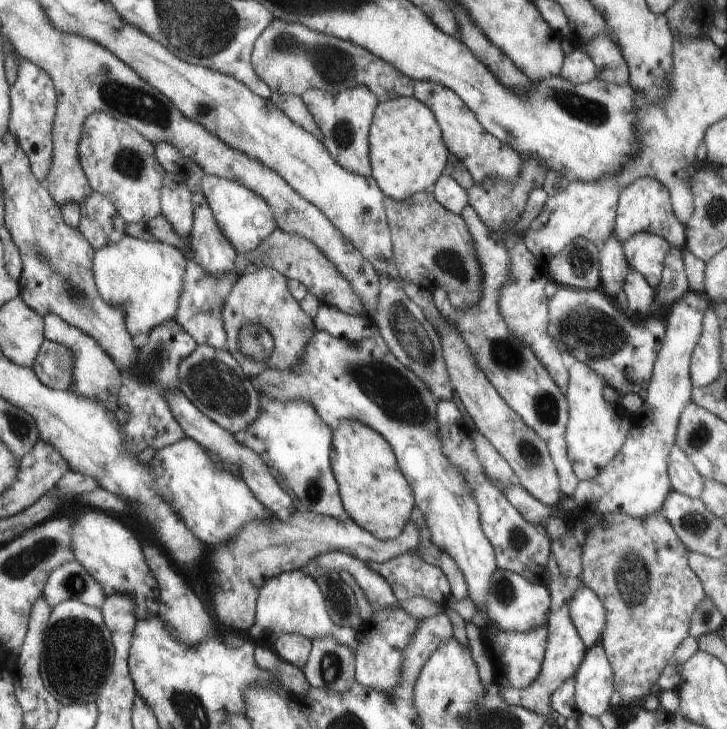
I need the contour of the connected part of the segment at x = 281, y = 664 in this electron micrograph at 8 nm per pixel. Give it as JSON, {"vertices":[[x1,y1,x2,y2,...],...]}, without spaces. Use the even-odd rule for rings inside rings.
{"vertices":[[257,644,257,662,271,670,271,672,277,672,277,676,283,680,283,684,287,684,291,688,293,694,299,694,303,696,305,690,309,690,309,682,305,678,305,672,297,666,297,664,291,664,287,660,283,660,273,648,269,646,259,646]]}

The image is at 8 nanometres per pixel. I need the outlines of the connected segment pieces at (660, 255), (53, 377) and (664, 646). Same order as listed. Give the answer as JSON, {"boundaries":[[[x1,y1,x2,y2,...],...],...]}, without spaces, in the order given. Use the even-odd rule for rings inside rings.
{"boundaries":[[[635,234,627,242,623,242,625,260,629,262,629,268,639,272,649,286,657,286,663,278,665,258,673,250,673,244,667,242,661,236,655,234]],[[47,340,45,346,41,346,41,354,33,368,47,386,55,390,69,390,75,380,77,354,65,344]],[[607,512,595,516,601,522,585,536,581,576,607,610,599,644,613,666,613,686,621,694,621,706,627,708,651,694,661,670,689,636,689,622,705,590,689,566,691,552,663,514,631,518,623,512]]]}

